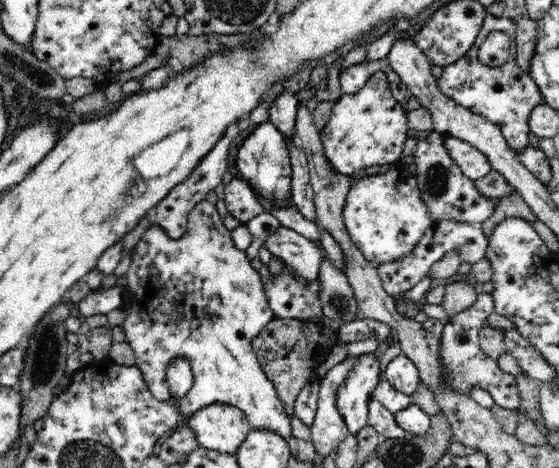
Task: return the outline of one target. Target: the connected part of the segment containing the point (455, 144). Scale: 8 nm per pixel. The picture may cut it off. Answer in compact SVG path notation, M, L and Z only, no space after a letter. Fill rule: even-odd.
M445 136L444 146L461 171L473 181L484 178L491 170L488 157L471 144L456 137Z

